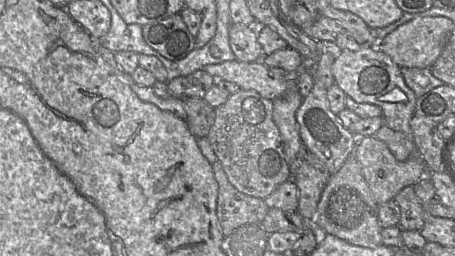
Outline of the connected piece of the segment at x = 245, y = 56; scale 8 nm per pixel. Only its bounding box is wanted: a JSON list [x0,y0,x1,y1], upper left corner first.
[229,21,265,62]

